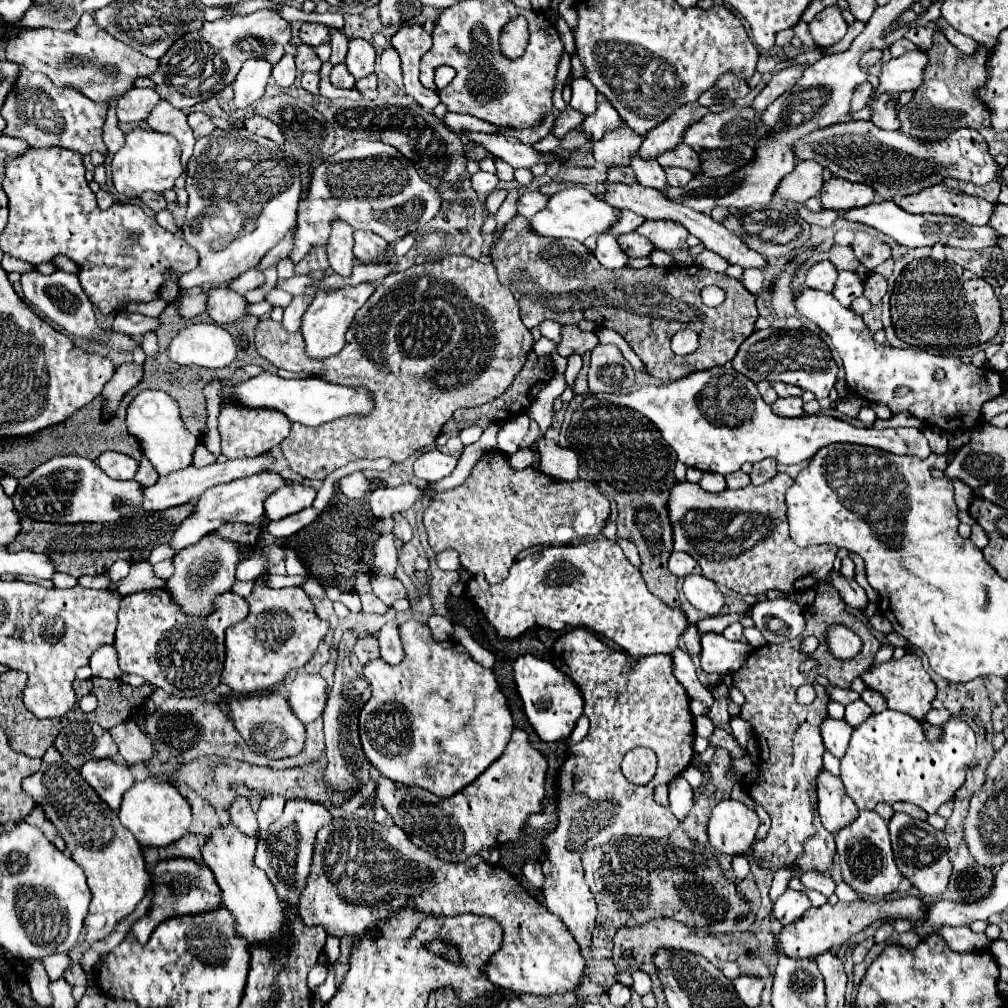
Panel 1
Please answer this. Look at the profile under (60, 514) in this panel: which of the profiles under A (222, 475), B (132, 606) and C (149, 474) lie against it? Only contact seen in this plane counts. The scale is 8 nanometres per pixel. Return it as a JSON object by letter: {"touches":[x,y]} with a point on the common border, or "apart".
{"A":{"touches":[142,498]},"B":"apart","C":{"touches":[139,482]}}

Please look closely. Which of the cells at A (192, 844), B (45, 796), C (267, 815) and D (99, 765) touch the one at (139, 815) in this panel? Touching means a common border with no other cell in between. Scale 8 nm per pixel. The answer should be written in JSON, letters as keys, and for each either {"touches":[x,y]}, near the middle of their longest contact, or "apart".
{"A":{"touches":[175,841]},"B":{"touches":[128,829]},"C":"apart","D":{"touches":[123,795]}}

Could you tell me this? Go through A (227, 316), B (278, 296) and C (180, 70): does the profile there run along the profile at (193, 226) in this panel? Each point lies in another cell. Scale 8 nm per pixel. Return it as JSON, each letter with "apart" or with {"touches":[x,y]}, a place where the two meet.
{"A":{"touches":[217,284]},"B":"apart","C":"apart"}

